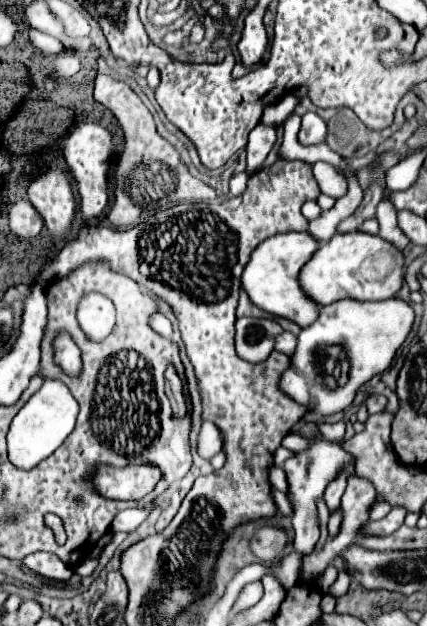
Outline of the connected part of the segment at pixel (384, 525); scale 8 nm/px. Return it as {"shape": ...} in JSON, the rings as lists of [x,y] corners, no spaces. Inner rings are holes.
{"shape":[[[394,508],[386,518],[378,520],[378,522],[370,520],[360,530],[360,534],[364,534],[364,536],[390,536],[390,534],[394,534],[404,524],[404,516],[406,516],[404,508]]]}

